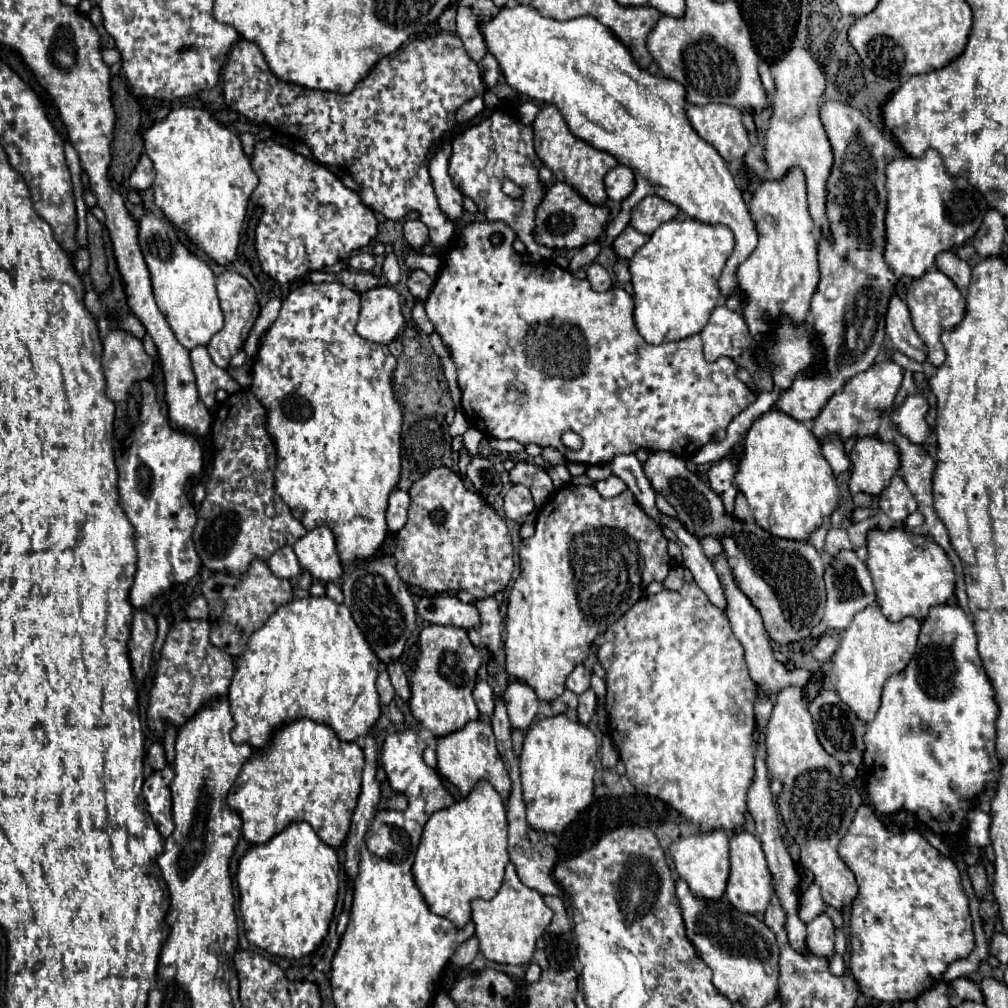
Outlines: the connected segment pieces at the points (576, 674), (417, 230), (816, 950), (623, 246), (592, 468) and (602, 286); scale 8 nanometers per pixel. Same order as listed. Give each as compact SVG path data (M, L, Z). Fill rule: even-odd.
M578 664L574 668L574 672L568 676L566 688L570 688L576 694L582 694L582 692L586 692L590 688L590 676L592 676L592 672L588 668L584 668L582 664Z
M420 220L407 221L404 224L406 244L414 250L420 250L428 242L428 228Z
M826 914L814 918L808 924L806 944L814 956L824 956L824 958L834 956L834 924Z
M626 226L624 232L614 240L614 250L616 250L616 254L618 254L620 258L630 260L630 258L634 256L634 252L636 252L640 246L646 244L648 238L650 238L650 236L640 234L640 232L634 230L632 226Z
M599 464L599 465L588 465L586 474L593 481L600 481L608 479L612 475L612 472L610 470L609 464L604 464L601 467Z
M590 264L588 270L586 270L586 274L588 274L588 282L590 282L592 288L598 290L598 292L604 292L604 290L608 290L608 288L612 286L610 274L608 274L600 264Z

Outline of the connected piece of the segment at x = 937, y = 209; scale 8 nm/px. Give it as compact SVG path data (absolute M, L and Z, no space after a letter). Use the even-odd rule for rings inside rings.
M936 150L922 158L896 158L886 168L886 246L884 260L896 276L920 278L942 250L966 244L988 210L984 196L962 176L950 176Z

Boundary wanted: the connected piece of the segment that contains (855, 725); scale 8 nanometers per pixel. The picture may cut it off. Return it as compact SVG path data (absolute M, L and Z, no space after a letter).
M822 690L808 706L812 718L814 718L814 728L818 734L820 744L824 746L824 750L834 756L840 764L852 762L856 768L862 766L862 754L864 754L864 722L860 722L856 718L856 714L842 704L840 696L832 690Z

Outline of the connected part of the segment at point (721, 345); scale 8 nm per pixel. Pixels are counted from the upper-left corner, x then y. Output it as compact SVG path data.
M718 304L714 308L700 336L704 342L704 358L708 362L714 362L722 356L738 358L752 346L752 338L744 318L738 312L728 310L724 304Z

